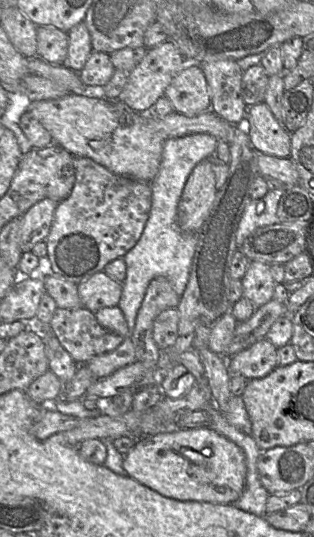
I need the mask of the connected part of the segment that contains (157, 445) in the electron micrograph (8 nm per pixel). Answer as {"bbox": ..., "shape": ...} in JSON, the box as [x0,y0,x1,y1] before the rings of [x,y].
{"bbox":[123,427,246,504],"shape":[[[211,427],[181,428],[136,439],[134,447],[124,455],[123,467],[138,482],[163,496],[181,501],[206,501],[234,504],[246,482],[246,456],[241,447]]]}

